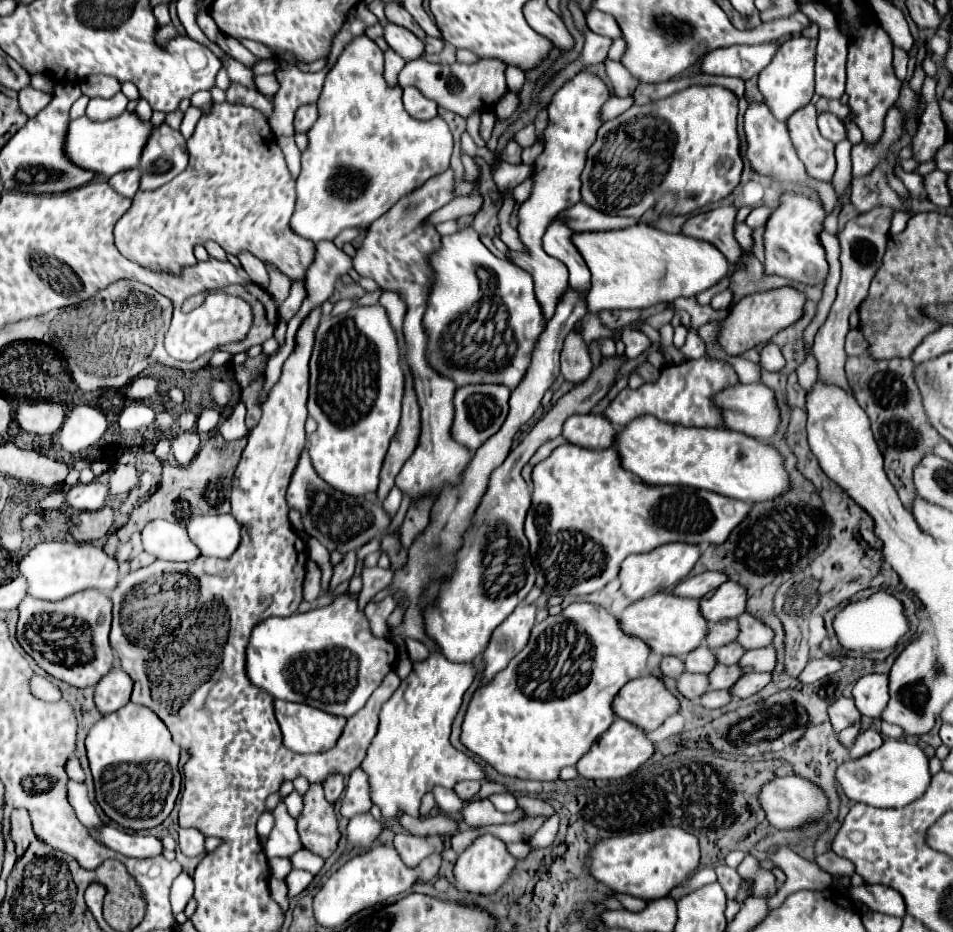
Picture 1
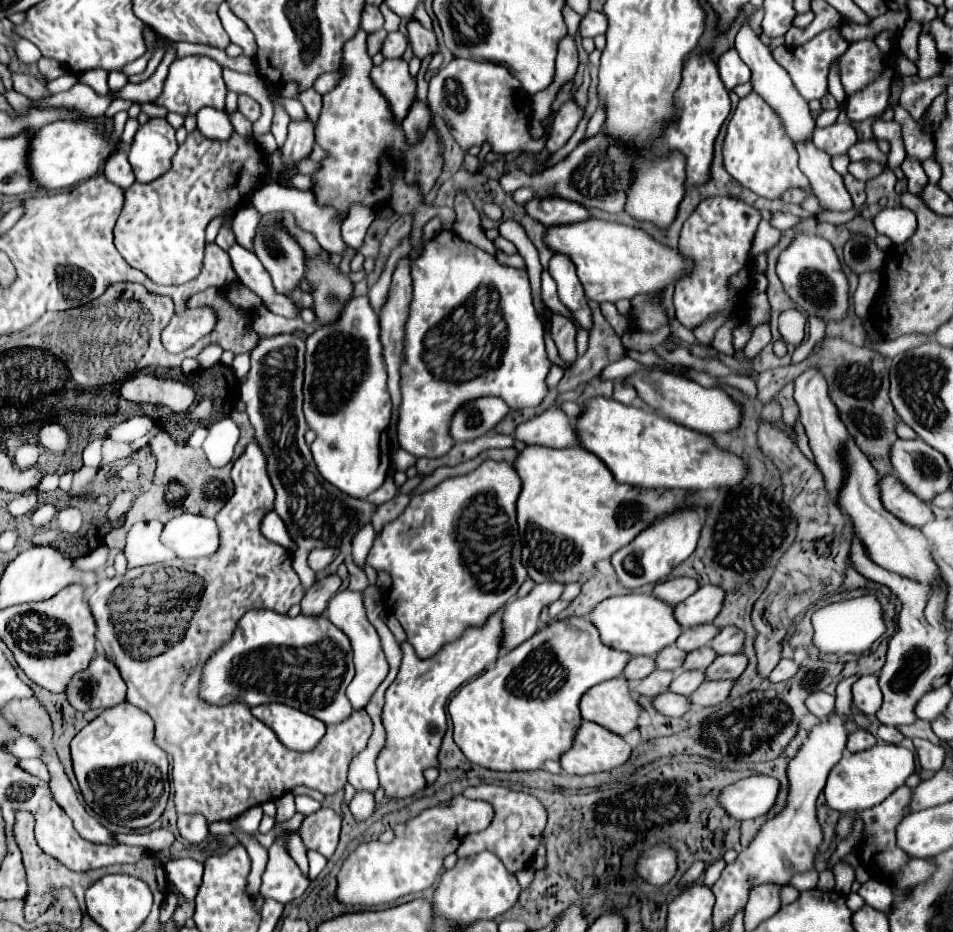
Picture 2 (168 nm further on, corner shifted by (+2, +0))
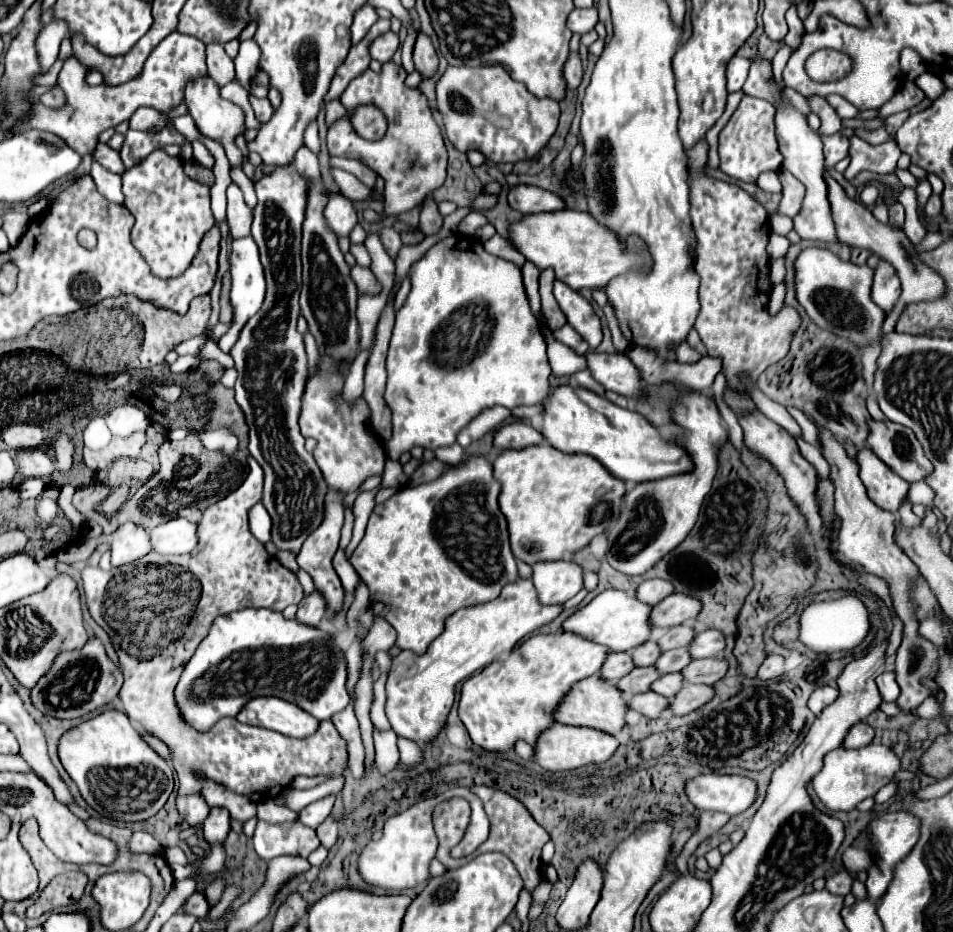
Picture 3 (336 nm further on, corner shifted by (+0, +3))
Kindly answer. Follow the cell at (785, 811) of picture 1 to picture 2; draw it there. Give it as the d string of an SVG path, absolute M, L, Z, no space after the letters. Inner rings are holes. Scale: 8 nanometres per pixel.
M749 776L727 786L719 800L721 806L739 820L765 816L777 802L779 782L771 776Z

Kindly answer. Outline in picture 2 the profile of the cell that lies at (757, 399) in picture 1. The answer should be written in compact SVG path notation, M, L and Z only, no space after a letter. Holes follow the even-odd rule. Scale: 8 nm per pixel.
M635 372L627 376L623 382L633 386L637 390L637 396L647 406L667 416L669 420L693 428L697 432L721 434L721 432L737 430L741 426L743 406L735 402L723 388L705 388L693 380L675 374L665 374L665 372Z

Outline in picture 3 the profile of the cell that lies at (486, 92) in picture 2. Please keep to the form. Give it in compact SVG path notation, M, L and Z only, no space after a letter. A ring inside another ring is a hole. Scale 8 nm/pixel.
M447 67L437 83L437 107L443 115L447 139L463 153L477 149L493 163L517 163L533 159L557 129L559 105L553 99L539 101L499 67Z

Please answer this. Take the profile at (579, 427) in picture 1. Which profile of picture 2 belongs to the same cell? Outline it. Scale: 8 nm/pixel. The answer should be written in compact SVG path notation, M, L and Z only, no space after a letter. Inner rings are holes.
M551 406L533 420L517 426L513 436L515 440L523 440L527 444L541 444L549 448L577 446L577 430L573 430L571 418L557 406Z

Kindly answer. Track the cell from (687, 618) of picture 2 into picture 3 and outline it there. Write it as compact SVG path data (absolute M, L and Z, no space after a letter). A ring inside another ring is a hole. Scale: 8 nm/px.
M667 595L667 599L661 599L659 605L653 605L651 627L675 627L687 623L689 619L695 619L699 609L701 603L689 595Z

